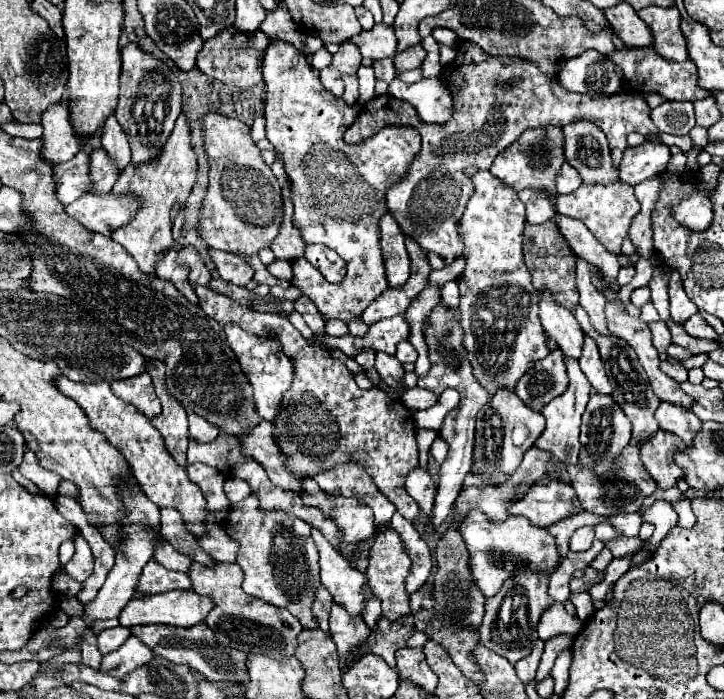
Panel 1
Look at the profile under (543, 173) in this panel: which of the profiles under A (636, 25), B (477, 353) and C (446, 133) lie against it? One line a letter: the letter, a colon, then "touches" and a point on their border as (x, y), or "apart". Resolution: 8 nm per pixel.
A: apart
B: touches (501, 182)
C: touches (519, 137)

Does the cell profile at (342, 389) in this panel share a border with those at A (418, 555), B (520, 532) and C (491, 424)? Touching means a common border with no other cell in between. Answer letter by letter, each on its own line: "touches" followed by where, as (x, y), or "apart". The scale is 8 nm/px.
A: touches (403, 517)
B: apart
C: apart

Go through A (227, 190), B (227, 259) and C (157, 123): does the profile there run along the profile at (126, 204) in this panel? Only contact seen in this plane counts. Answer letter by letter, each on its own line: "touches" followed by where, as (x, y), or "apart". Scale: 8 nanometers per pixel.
A: apart
B: apart
C: apart

